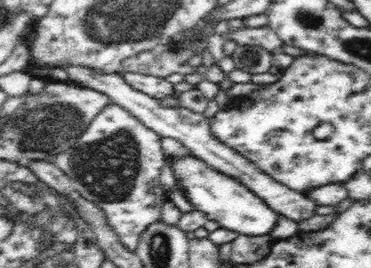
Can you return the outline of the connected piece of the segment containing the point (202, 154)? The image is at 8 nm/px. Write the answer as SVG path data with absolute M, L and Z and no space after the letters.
M69 65L61 67L69 77L69 83L75 83L84 88L95 89L105 96L108 96L114 104L123 107L128 113L137 117L148 129L155 131L161 138L172 137L176 141L180 141L184 147L190 149L192 156L206 162L210 167L222 172L224 175L239 180L252 193L255 193L270 209L292 219L292 221L302 221L309 219L316 213L316 204L311 199L306 199L302 192L296 193L288 186L282 185L270 177L268 174L256 168L256 164L250 162L246 157L239 154L235 149L224 145L222 141L212 136L208 118L201 113L194 113L184 107L166 107L160 104L160 100L150 97L146 93L142 93L126 83L122 78L122 73L98 73L90 70L88 67Z

